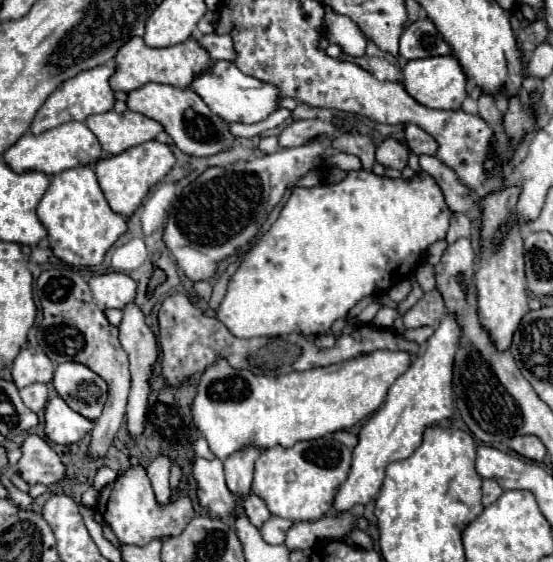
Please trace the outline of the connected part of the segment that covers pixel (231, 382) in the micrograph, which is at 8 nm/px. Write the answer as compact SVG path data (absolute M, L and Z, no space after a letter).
M373 351L329 367L317 367L301 373L293 371L287 375L269 377L269 375L255 375L247 369L237 371L223 357L219 357L213 365L209 365L209 369L203 371L195 399L189 405L193 413L193 427L207 439L211 453L221 461L225 461L231 453L237 453L247 445L257 449L271 449L275 445L293 447L299 441L319 439L329 433L349 429L367 415L371 415L373 411L377 411L385 401L387 389L399 375L407 371L409 363L411 357L405 351Z

